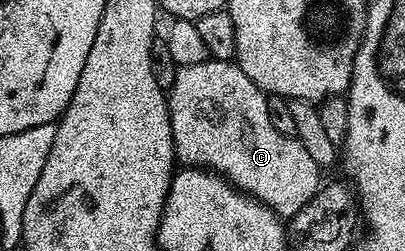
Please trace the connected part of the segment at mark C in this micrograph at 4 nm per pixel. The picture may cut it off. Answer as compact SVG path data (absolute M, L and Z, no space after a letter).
M213 60L206 62L198 62L198 66L186 66L185 68L177 68L176 77L174 78L174 86L167 89L168 97L168 113L170 114L170 126L174 134L174 142L178 153L178 160L181 165L191 166L194 168L206 168L216 172L224 179L232 183L232 187L240 189L241 192L247 192L256 200L261 200L268 208L273 208L277 216L281 218L291 218L294 214L298 214L298 210L302 210L302 206L306 206L306 202L310 202L310 198L314 198L314 194L322 187L322 169L318 166L318 162L314 162L314 158L310 158L310 153L306 150L306 146L302 146L302 142L295 136L287 136L286 134L278 134L278 130L274 130L274 126L270 122L270 110L268 109L268 96L254 82L250 82L250 78L246 78L246 74L242 74L240 65L232 60Z

